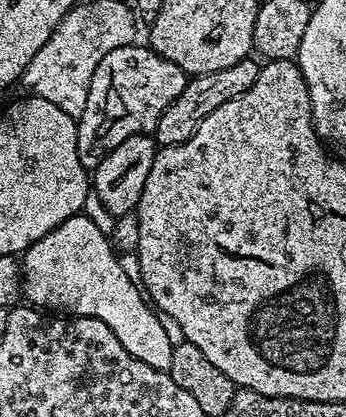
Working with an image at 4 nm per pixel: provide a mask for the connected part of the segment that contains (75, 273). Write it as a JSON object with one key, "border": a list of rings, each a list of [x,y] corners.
{"border":[[[83,212],[74,214],[23,251],[22,297],[47,312],[66,312],[77,318],[101,320],[101,324],[109,324],[113,336],[125,344],[125,352],[137,356],[137,360],[145,360],[149,368],[170,371],[175,342],[167,331],[168,323],[153,309],[136,279],[123,271],[120,255],[105,230],[85,215]]]}

